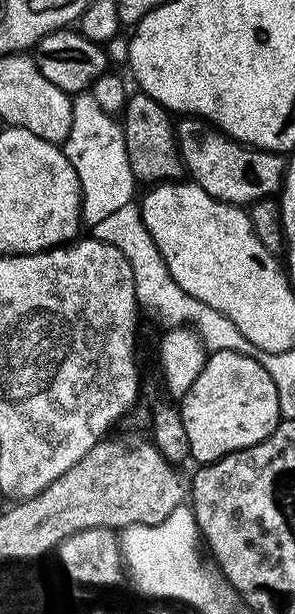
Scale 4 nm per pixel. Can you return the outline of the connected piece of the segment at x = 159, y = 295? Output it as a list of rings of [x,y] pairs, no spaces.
[[[131,203],[124,207],[119,207],[113,215],[107,215],[101,223],[92,226],[92,235],[97,241],[108,243],[116,247],[128,259],[132,267],[132,279],[136,283],[136,295],[138,304],[143,310],[146,309],[154,317],[159,317],[166,327],[193,327],[198,330],[203,345],[210,351],[224,351],[231,349],[240,355],[258,357],[258,348],[244,339],[240,331],[236,331],[236,323],[220,311],[208,307],[200,299],[188,295],[180,283],[172,279],[156,243],[152,243],[152,235],[148,235],[148,227],[144,227],[142,210],[137,204]]]

